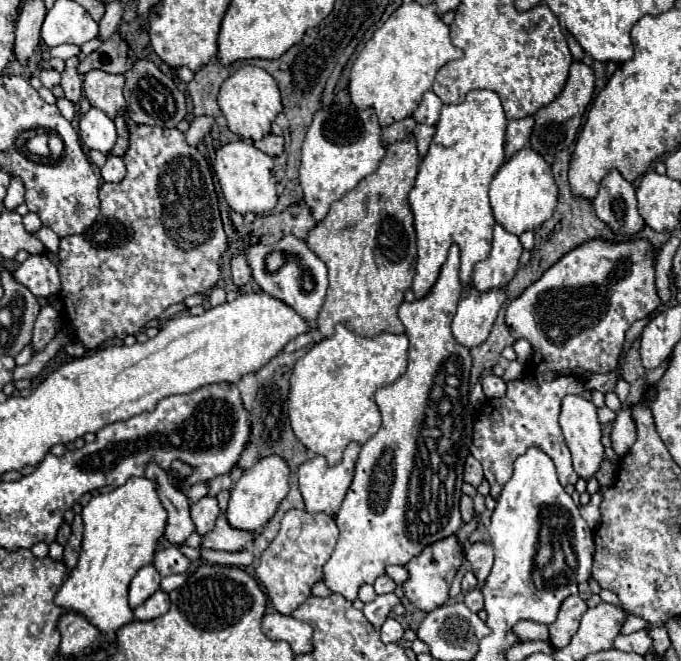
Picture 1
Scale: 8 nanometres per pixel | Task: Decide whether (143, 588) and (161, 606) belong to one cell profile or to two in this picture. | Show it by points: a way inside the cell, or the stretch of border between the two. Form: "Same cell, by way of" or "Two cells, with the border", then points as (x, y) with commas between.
Two cells, with the border (134, 610), (147, 601), (153, 593), (160, 590)

